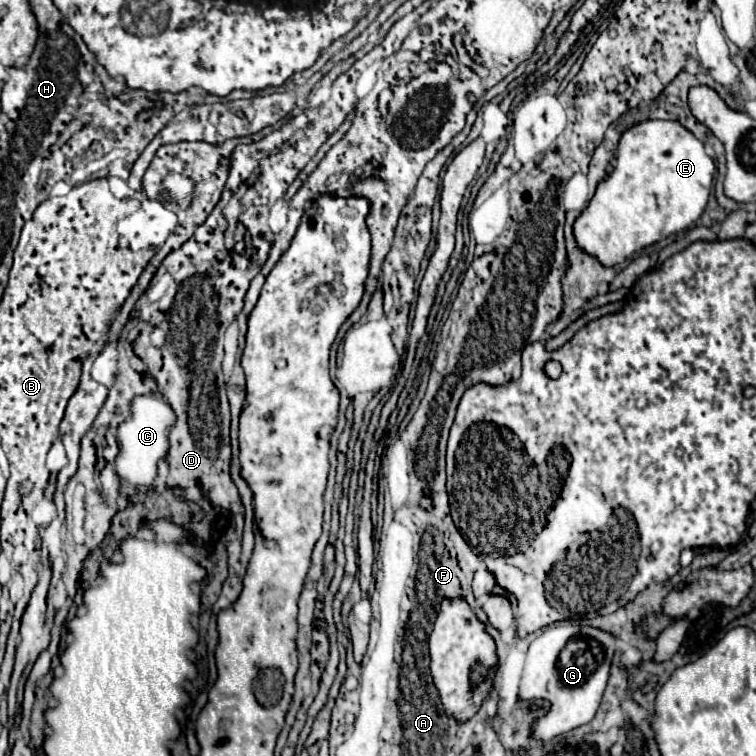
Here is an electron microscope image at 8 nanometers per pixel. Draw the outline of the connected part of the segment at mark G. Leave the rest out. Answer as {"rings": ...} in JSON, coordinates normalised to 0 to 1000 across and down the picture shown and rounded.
{"rings":[[[763,821],[731,827],[702,851],[687,906],[687,922],[697,927],[726,930],[724,940],[705,959],[708,978],[726,980],[742,970],[779,956],[787,948],[803,911],[813,858],[813,840]]]}

